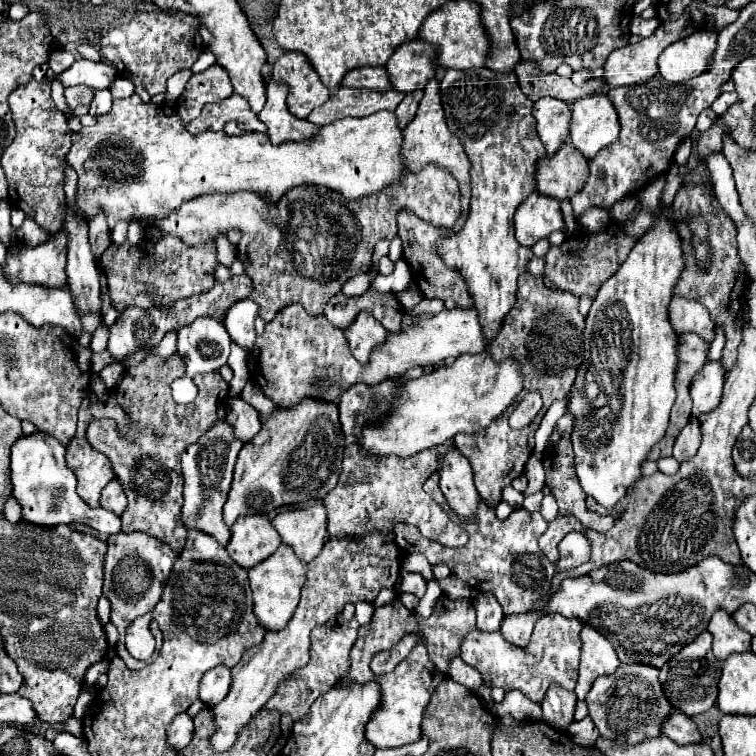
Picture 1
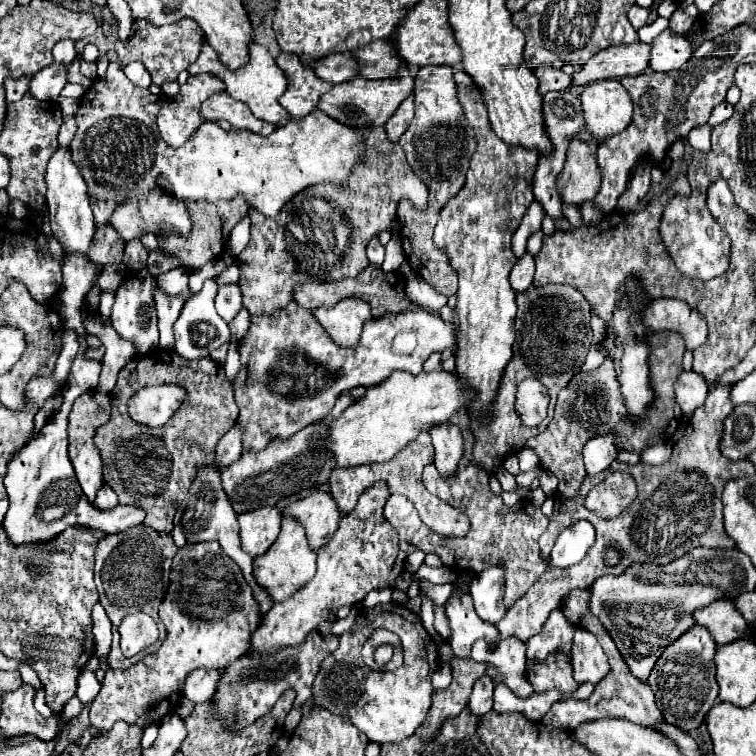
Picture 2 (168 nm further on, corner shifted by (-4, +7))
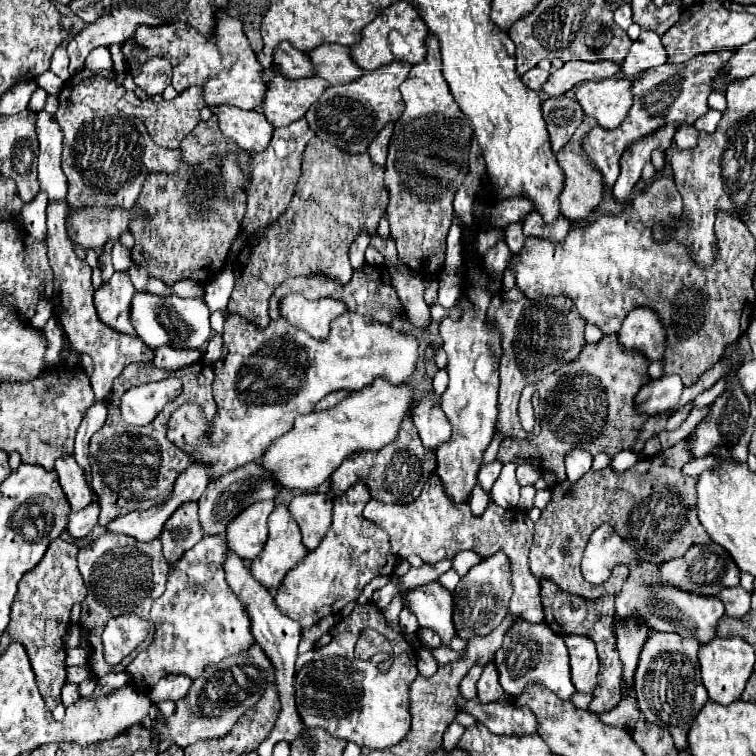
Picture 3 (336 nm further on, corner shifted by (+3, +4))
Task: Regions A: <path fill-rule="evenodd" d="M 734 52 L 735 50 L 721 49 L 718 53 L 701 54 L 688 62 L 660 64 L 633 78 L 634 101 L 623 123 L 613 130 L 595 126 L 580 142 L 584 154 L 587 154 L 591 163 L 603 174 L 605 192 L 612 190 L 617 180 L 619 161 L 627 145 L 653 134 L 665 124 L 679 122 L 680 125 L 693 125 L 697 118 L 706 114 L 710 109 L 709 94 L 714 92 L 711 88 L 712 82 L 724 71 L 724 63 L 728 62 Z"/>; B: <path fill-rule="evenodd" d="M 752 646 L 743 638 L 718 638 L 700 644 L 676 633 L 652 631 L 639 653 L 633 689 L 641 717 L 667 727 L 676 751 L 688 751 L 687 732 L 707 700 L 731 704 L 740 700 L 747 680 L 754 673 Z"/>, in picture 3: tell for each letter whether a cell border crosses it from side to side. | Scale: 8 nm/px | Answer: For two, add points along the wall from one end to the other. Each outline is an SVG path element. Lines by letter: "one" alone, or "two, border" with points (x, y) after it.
A: one
B: two, border (702, 644), (697, 653), (698, 666), (702, 685), (709, 698)

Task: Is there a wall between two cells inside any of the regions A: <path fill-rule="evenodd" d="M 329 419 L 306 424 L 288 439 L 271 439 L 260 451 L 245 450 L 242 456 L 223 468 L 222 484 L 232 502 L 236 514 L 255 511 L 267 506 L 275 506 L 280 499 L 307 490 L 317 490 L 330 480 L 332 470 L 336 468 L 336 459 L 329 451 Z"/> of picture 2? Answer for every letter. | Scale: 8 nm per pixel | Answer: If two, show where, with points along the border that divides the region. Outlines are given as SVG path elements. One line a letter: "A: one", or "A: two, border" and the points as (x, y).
A: one

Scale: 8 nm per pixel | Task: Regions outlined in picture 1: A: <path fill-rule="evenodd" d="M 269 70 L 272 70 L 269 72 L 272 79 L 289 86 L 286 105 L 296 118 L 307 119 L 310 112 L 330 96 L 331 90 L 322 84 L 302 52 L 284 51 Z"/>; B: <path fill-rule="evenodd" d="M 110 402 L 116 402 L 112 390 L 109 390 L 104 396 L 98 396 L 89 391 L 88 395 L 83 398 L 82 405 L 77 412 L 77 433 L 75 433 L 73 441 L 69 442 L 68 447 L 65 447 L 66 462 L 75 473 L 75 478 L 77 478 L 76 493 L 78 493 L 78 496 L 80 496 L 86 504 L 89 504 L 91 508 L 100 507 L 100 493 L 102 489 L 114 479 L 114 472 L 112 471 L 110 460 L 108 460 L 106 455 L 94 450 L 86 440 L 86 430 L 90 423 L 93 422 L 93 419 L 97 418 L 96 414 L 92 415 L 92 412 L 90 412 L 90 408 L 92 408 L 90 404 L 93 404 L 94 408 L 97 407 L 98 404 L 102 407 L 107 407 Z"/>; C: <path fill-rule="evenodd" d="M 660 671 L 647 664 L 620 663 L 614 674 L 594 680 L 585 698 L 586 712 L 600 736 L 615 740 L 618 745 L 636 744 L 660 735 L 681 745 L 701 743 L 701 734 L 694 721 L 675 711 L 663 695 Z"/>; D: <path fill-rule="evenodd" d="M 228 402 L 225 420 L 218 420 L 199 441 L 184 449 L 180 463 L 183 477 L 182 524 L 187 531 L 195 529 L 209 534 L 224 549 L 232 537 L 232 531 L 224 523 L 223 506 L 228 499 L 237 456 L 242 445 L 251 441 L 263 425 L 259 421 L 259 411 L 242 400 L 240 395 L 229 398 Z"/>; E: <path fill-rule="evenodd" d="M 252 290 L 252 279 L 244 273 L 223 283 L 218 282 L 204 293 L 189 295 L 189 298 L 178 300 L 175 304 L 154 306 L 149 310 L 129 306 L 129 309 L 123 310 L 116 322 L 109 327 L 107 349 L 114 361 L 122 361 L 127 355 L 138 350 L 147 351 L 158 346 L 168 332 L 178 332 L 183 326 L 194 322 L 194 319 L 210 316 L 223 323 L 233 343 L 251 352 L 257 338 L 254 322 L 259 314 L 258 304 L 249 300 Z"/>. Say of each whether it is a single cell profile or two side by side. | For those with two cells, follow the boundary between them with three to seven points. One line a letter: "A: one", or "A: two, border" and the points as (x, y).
A: one
B: one
C: two, border (675, 711), (671, 712), (661, 723), (661, 734)
D: two, border (224, 420), (230, 425), (232, 432), (243, 444)
E: two, border (248, 298), (238, 299), (231, 304), (222, 315), (223, 322)

